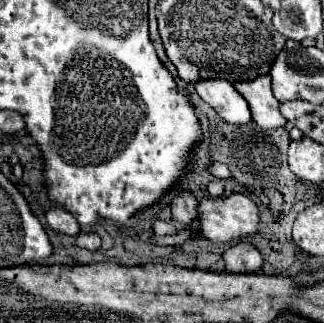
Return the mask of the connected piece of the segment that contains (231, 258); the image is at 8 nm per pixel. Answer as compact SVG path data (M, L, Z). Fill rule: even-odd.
M239 241L237 245L231 245L223 253L223 259L227 265L227 273L251 273L251 271L259 271L263 265L261 253L247 241Z

